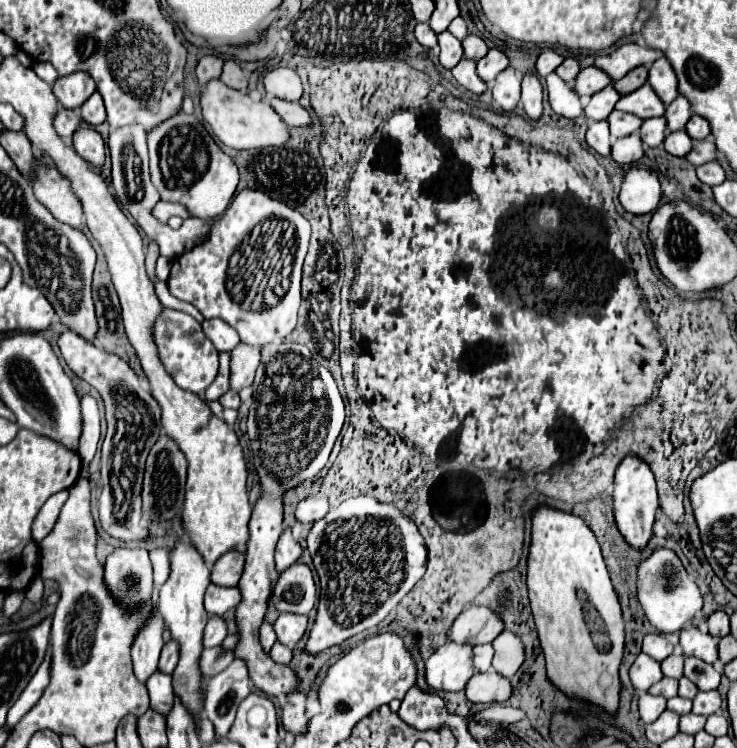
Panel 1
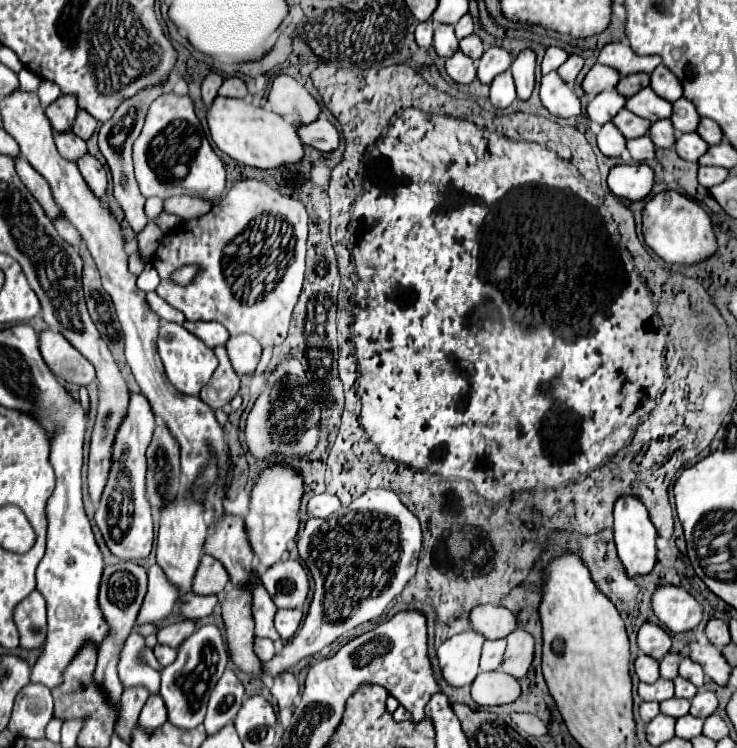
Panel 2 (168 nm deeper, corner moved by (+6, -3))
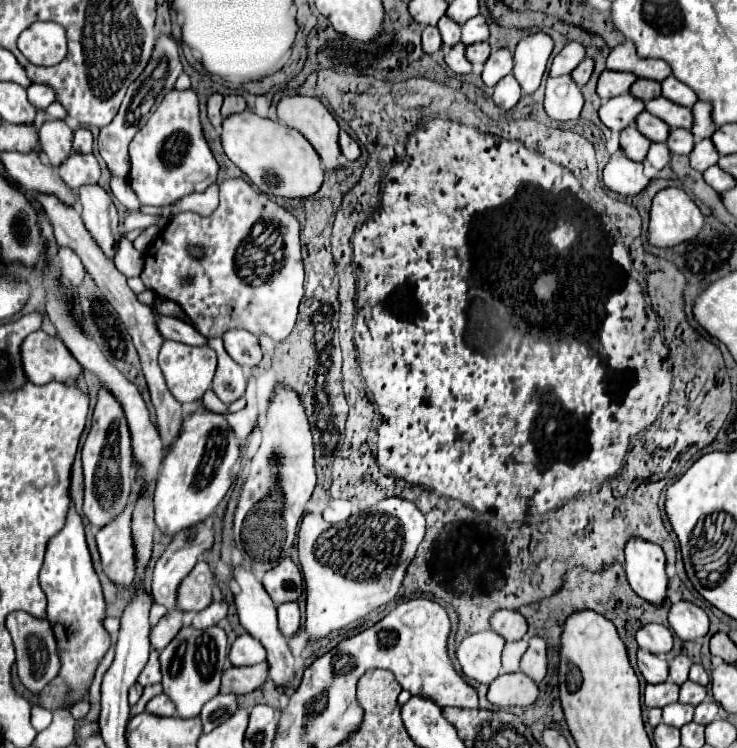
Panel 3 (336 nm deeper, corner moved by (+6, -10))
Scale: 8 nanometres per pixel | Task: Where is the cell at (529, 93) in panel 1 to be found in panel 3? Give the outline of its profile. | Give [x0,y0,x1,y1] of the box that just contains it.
[514,34,552,94]

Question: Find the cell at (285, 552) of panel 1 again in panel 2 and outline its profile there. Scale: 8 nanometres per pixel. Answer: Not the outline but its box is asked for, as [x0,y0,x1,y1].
[244,463,304,569]

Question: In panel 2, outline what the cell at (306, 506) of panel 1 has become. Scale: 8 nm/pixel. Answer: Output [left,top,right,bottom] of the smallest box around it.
[308,493,340,517]

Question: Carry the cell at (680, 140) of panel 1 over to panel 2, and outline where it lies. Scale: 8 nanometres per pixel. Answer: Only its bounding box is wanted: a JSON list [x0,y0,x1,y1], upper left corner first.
[676,133,708,161]

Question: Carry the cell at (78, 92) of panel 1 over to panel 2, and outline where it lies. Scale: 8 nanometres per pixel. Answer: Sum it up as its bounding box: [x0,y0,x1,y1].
[46,97,78,133]

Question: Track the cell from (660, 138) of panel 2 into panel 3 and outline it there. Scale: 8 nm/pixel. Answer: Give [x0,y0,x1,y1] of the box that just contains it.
[666,128,694,154]

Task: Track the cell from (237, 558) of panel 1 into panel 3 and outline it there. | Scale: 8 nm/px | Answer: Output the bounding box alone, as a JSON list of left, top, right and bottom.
[178,562,214,612]

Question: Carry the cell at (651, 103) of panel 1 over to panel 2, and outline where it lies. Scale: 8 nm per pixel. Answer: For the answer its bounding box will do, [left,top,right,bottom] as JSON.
[626,87,672,121]

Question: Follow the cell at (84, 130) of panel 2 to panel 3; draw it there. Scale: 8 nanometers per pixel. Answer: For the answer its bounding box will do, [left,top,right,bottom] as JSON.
[74,128,92,154]

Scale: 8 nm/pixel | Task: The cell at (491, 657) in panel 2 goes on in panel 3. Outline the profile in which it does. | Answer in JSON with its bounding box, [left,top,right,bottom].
[502,640,526,672]

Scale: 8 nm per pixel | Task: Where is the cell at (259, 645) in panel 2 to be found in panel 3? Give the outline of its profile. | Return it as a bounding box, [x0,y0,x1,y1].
[230,634,266,666]

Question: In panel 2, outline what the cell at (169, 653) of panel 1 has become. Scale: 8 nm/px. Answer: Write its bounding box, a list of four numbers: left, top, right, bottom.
[158,619,196,647]

